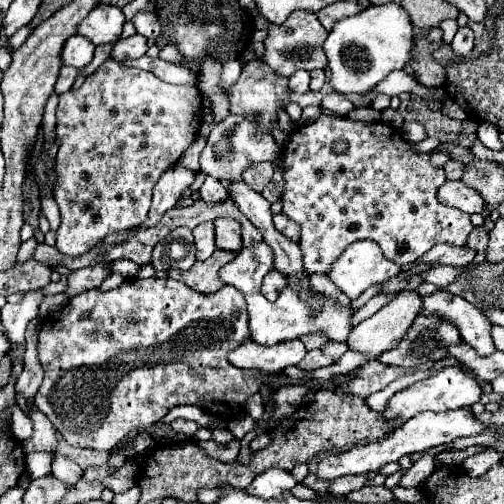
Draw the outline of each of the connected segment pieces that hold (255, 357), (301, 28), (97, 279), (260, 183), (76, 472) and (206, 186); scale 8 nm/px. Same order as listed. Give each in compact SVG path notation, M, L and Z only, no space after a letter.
M291 339L277 345L259 345L255 341L241 343L241 347L229 353L229 363L241 369L259 371L283 371L289 365L299 365L307 349L299 339Z
M295 11L281 27L269 25L269 35L265 37L265 55L263 61L273 69L275 75L289 77L297 69L313 71L313 69L325 69L327 67L327 55L323 51L323 41L327 39L327 31L319 23L315 13L307 11Z
M99 263L93 267L85 267L85 269L77 269L69 275L69 287L65 291L67 297L79 295L83 291L95 289L103 283L103 279L107 279L111 275L111 265L109 263Z
M265 161L265 163L253 163L243 171L243 181L253 187L255 191L263 191L265 185L273 179L273 163Z
M55 453L55 463L53 463L53 471L51 473L57 479L65 481L65 483L77 483L83 477L79 465L75 465L71 459L67 459L67 457L59 455L59 453Z
M209 177L201 185L199 193L201 193L201 199L207 201L207 203L219 203L219 201L225 201L229 197L229 193L223 187L223 183L217 181L217 179L209 179Z

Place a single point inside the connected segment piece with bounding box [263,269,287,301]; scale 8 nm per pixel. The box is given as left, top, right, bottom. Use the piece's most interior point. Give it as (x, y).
(274, 279)

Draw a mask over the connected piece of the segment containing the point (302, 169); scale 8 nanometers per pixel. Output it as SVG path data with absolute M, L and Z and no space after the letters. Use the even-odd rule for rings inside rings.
M321 115L315 123L309 123L309 125L299 125L291 135L289 135L289 139L287 139L287 145L285 145L285 191L283 191L283 195L281 195L281 201L283 201L283 213L289 217L289 219L293 219L293 221L297 221L299 225L301 225L301 241L299 241L299 247L301 247L301 253L303 253L303 265L305 265L305 273L307 275L313 275L313 273L329 273L329 269L325 269L325 265L331 265L335 259L337 259L337 255L341 255L341 251L347 247L347 245L351 245L353 241L359 241L359 239L371 239L371 241L375 241L375 243L379 243L381 245L381 249L383 249L383 255L387 257L387 259L393 259L395 263L399 263L399 265L407 265L407 263L415 263L425 251L429 251L433 245L437 245L437 243L449 243L449 245L457 245L457 247L461 247L461 245L465 245L465 241L467 241L467 237L469 237L469 233L471 233L471 229L473 229L473 223L471 223L471 219L469 219L469 215L467 213L463 213L463 211L457 211L457 209L453 209L453 207L445 207L445 205L441 205L439 201L437 201L437 189L445 183L445 169L443 169L443 165L433 165L431 161L429 161L429 157L431 157L431 153L417 153L417 151L413 151L413 145L409 143L409 141L405 141L403 139L403 135L401 135L401 131L399 129L395 129L395 127L391 127L391 125L385 125L385 123L369 123L369 125L365 125L365 123L355 123L355 121L349 121L349 119L345 119L345 117L327 117L327 115ZM335 139L345 139L347 143L349 143L349 149L345 151L345 153L335 153L331 147L333 147L333 143L335 143Z

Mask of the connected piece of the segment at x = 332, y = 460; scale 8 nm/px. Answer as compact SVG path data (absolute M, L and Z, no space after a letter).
M455 409L455 411L445 411L445 413L419 413L417 417L411 417L401 429L395 433L387 435L383 441L377 443L365 443L341 453L327 453L319 461L319 479L337 479L343 475L357 475L373 469L381 469L383 465L391 461L399 461L407 453L427 453L429 449L437 445L451 443L459 437L469 437L469 435L479 435L483 433L485 427L481 421L477 421L471 413L471 409Z

